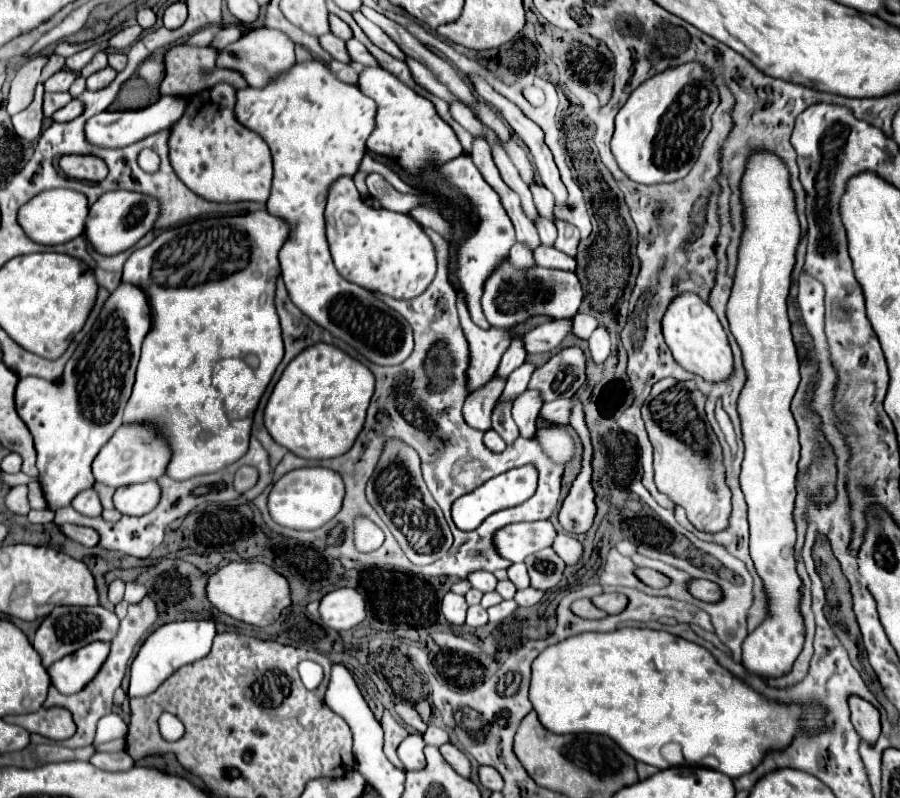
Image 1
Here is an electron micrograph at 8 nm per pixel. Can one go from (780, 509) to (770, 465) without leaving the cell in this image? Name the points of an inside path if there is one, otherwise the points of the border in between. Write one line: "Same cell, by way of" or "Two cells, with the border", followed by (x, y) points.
Same cell, by way of (771, 487)

